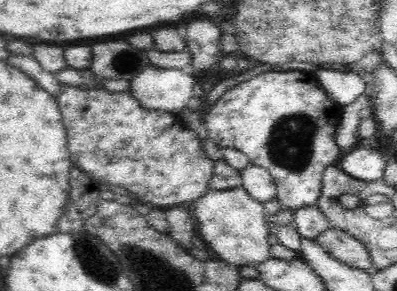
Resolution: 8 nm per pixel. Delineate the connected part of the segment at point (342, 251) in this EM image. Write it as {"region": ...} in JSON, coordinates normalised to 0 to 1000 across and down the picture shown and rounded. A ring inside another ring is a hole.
{"region":[[[831,780],[788,821],[882,921],[924,931],[940,911],[929,856],[869,794]]]}

